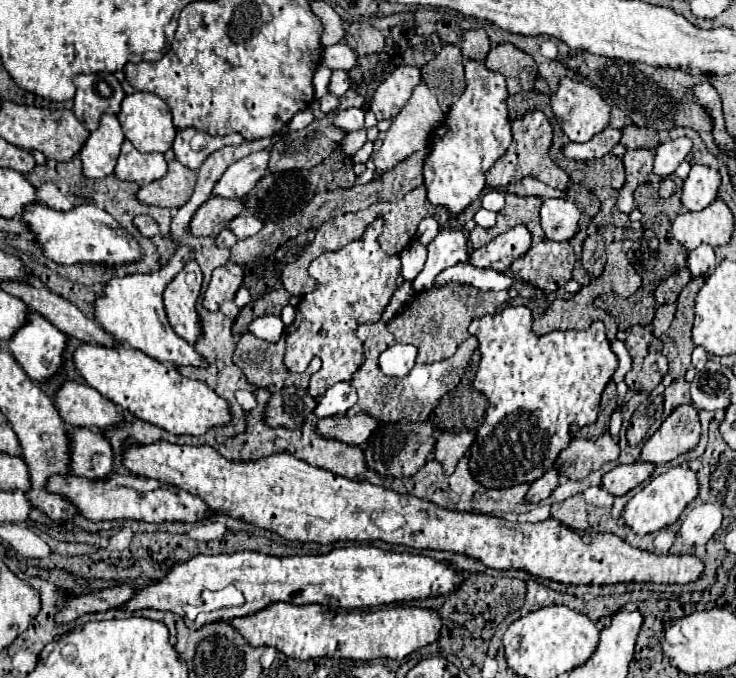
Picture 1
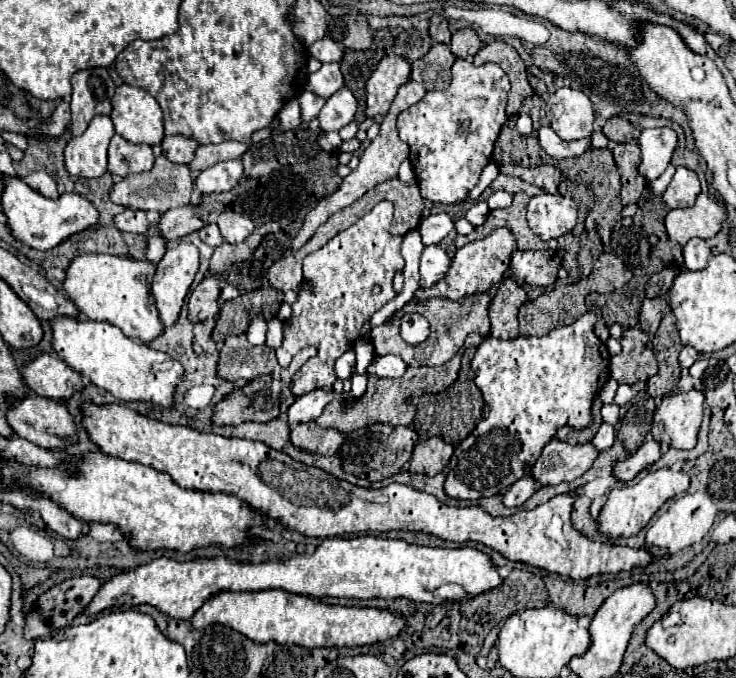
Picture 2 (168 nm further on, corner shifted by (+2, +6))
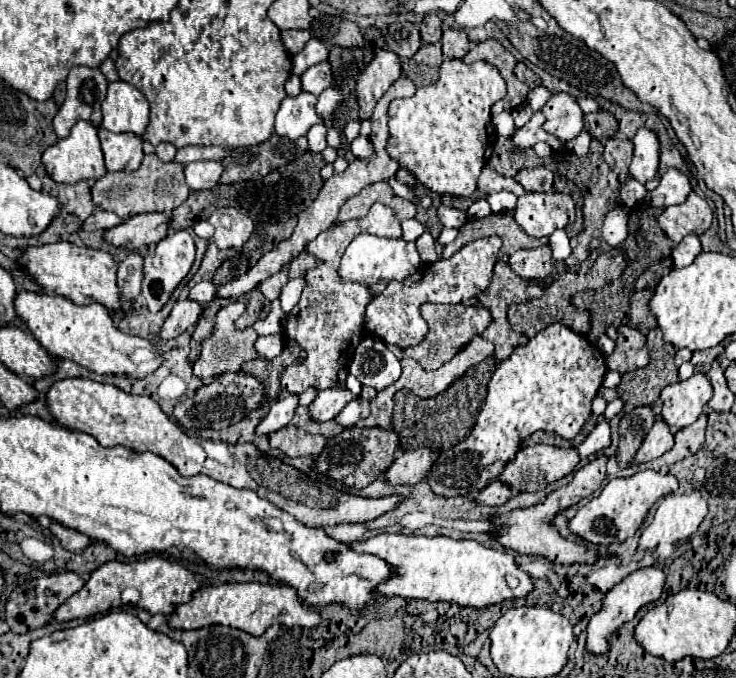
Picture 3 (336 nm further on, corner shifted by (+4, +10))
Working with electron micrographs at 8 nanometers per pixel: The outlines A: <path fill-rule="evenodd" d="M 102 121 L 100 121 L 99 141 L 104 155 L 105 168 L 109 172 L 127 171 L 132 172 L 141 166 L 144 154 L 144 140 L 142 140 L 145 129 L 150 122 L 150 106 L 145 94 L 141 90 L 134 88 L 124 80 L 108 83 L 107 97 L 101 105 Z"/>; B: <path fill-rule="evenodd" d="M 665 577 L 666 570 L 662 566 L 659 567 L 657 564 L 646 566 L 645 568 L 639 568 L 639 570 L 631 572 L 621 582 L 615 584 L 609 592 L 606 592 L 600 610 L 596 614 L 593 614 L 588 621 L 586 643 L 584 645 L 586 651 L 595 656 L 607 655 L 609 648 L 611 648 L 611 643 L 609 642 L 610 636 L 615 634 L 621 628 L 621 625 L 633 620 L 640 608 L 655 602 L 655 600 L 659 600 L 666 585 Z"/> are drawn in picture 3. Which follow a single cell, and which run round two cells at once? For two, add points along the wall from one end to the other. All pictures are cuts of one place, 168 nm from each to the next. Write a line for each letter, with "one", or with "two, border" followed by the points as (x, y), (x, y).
A: two, border (102, 127), (110, 131), (131, 132), (142, 136)
B: one

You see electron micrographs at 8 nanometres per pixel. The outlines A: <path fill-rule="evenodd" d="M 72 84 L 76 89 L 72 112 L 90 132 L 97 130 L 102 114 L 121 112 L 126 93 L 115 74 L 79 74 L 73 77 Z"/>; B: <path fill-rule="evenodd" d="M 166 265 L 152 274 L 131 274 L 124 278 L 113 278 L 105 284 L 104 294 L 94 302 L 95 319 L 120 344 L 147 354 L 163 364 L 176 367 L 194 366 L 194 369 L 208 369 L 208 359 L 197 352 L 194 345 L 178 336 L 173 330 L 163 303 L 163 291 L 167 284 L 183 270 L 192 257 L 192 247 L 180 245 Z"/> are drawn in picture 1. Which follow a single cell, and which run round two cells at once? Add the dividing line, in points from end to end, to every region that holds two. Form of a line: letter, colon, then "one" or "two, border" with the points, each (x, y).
A: one
B: one

